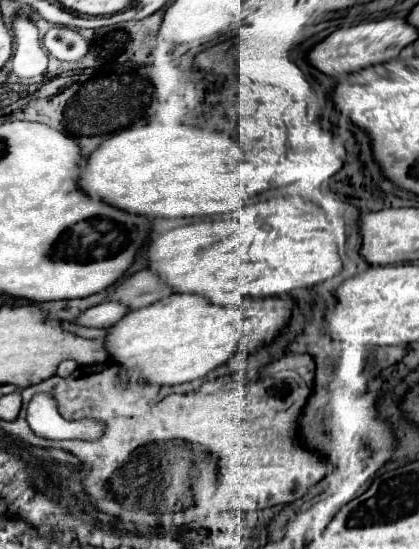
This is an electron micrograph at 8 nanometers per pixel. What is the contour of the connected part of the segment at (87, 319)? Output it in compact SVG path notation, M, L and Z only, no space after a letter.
M102 302L94 308L88 308L84 314L80 314L78 324L80 326L92 326L92 328L110 328L118 320L122 320L128 314L128 308L124 304L114 302Z

